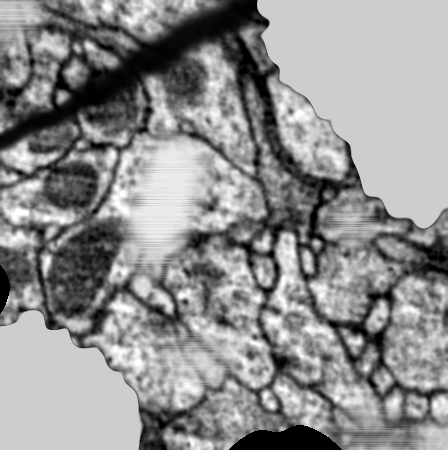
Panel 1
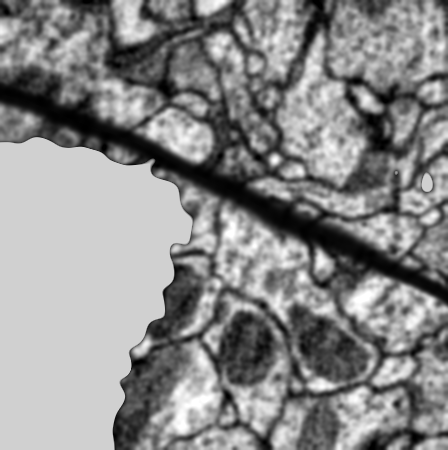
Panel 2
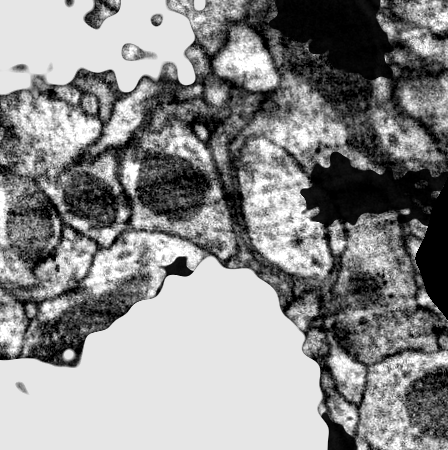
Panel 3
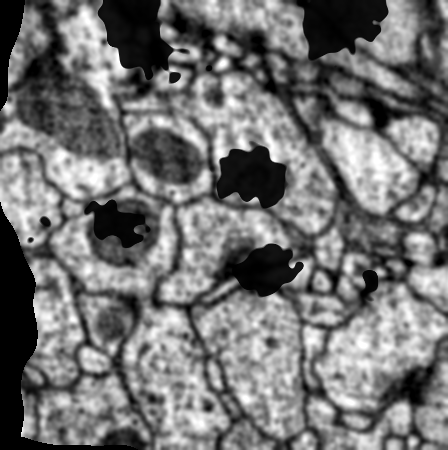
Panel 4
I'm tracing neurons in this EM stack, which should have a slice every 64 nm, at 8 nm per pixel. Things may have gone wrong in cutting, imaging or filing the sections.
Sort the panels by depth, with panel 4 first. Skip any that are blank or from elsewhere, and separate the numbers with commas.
4, 2, 1, 3

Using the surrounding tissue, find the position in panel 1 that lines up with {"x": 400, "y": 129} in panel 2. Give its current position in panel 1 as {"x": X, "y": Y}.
{"x": 354, "y": 362}

